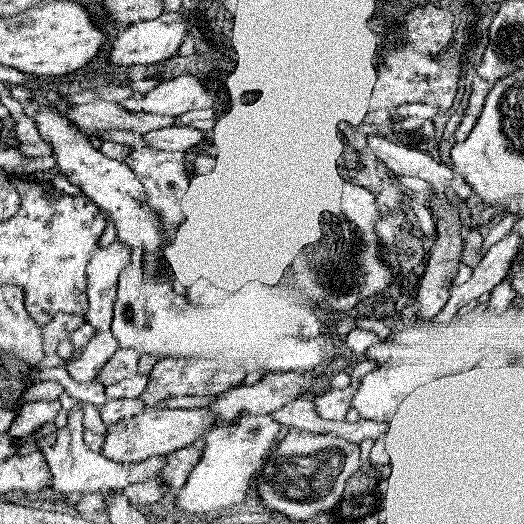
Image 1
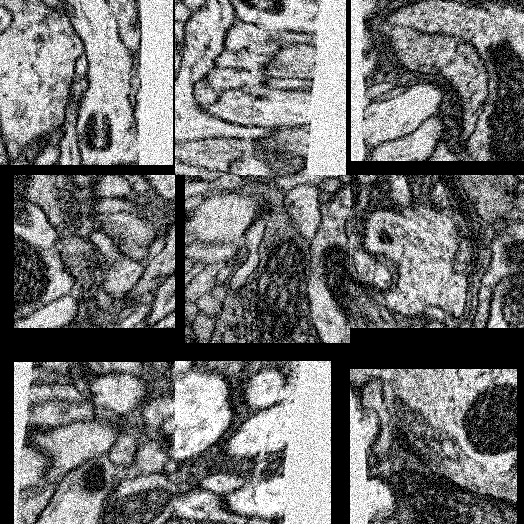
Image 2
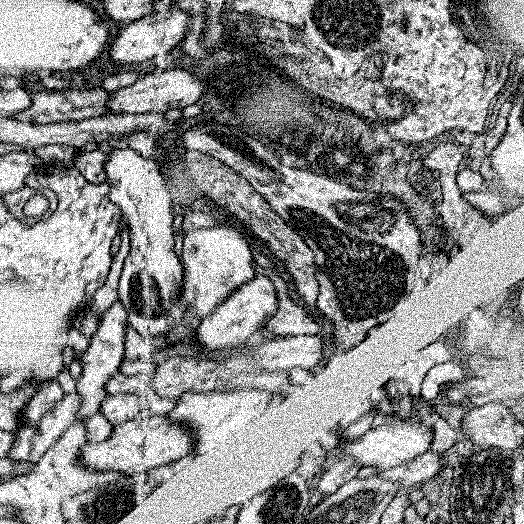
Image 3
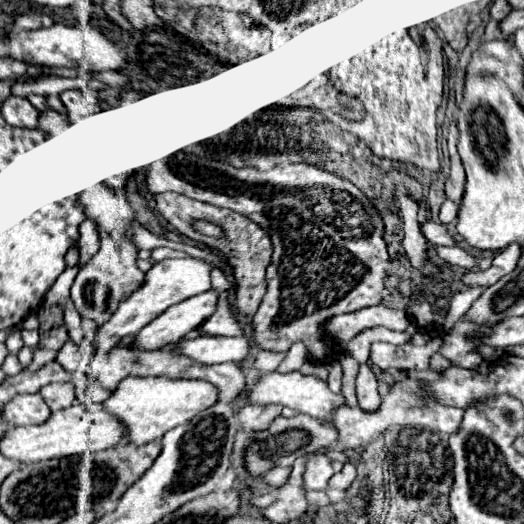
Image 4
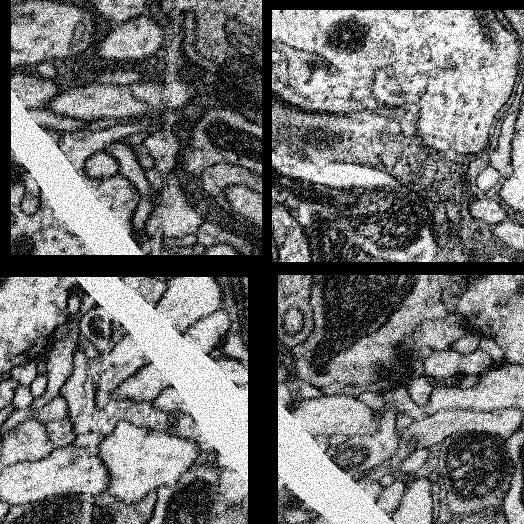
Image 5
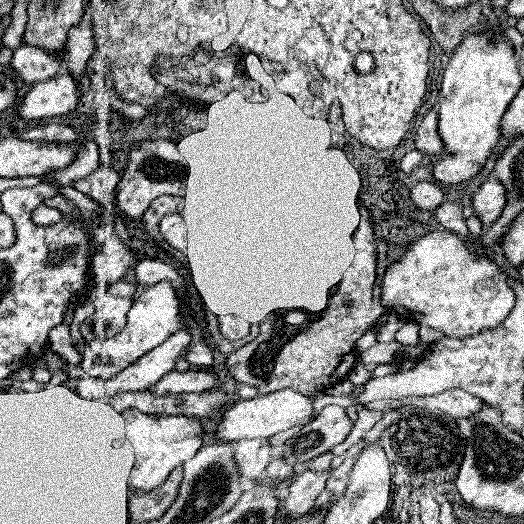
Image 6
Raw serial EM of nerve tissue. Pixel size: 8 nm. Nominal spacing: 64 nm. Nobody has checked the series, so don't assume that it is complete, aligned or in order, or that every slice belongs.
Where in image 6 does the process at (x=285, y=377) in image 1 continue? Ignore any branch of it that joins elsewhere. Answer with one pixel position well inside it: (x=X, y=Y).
(x=144, y=448)

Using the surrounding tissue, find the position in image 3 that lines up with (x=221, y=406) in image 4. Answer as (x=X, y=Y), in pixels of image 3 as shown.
(x=292, y=479)

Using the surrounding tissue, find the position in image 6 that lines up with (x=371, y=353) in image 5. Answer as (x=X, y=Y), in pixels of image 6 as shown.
(x=313, y=346)

